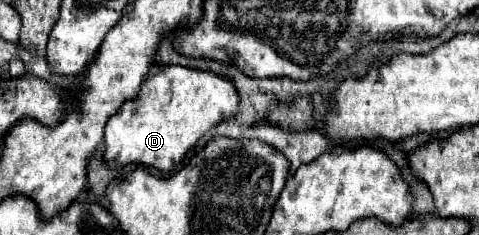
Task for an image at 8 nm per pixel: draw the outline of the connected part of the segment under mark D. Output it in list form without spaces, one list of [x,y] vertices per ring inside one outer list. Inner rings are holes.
[[[165,66],[161,72],[151,74],[143,84],[141,92],[135,100],[127,100],[117,114],[113,114],[105,126],[105,160],[111,168],[123,168],[127,164],[147,164],[159,170],[177,168],[185,154],[197,144],[197,140],[215,124],[225,120],[225,116],[237,110],[237,90],[233,90],[231,82],[225,78],[217,78],[217,74],[199,72],[183,66]]]

